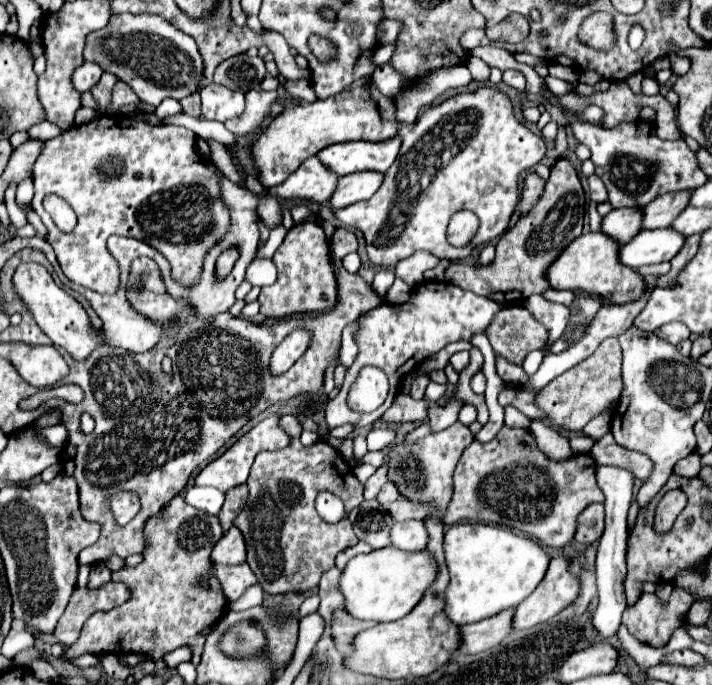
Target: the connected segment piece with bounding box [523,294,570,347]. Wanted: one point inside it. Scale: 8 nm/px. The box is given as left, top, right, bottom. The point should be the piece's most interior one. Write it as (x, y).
(555, 317)

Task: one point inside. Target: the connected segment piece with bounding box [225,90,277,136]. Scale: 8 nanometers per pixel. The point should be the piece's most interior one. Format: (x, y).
(259, 103)

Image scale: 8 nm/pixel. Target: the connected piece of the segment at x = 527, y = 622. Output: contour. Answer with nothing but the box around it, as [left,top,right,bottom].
[513,556,581,630]

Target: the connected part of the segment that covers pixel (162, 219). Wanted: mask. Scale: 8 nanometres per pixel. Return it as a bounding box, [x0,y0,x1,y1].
[33,114,231,294]

